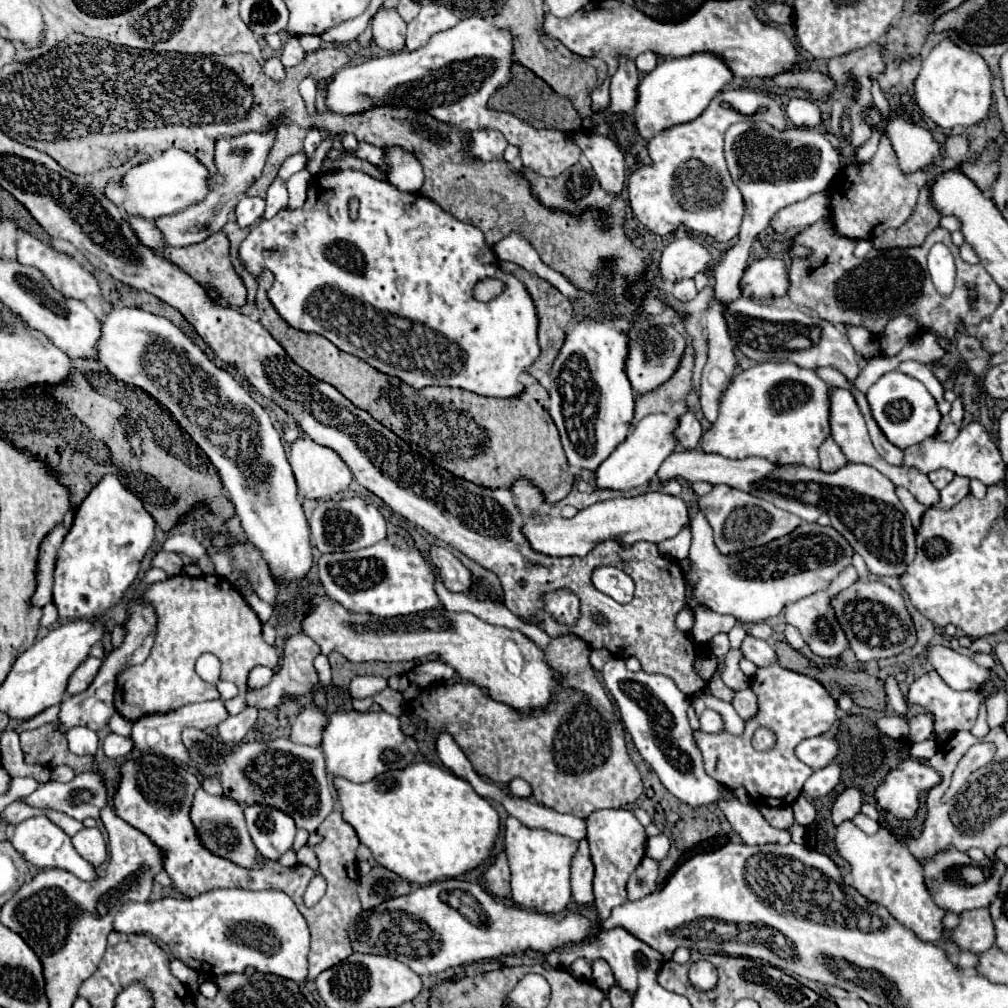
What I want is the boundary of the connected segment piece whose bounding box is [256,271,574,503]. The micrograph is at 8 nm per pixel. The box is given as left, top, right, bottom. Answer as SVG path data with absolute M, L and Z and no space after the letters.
M266 271L260 275L258 283L256 305L260 323L284 347L292 361L312 377L334 385L356 407L368 411L384 427L408 441L422 457L438 461L442 469L486 489L512 489L516 477L528 477L544 493L546 503L558 503L574 487L574 473L566 461L558 429L548 415L548 393L540 383L532 381L520 397L508 399L482 397L468 391L464 397L462 389L442 386L416 391L398 377L388 377L372 369L366 361L340 351L326 337L292 329L266 297L266 289L272 285L272 273Z

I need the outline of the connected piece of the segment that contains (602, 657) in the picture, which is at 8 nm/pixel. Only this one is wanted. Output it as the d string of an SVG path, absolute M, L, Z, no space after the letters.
M592 649L592 655L590 655L590 663L596 671L600 671L604 667L606 661L610 661L612 653L608 649Z

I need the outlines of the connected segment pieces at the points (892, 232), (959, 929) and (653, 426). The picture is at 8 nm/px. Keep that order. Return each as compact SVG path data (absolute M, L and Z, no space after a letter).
M928 187L920 191L918 203L910 219L900 229L886 229L880 237L872 239L874 249L894 249L894 247L914 247L922 245L926 233L938 227L940 213L928 201Z
M982 907L982 909L972 909L968 913L962 913L960 923L952 929L950 939L960 949L976 955L988 951L996 941L994 925L988 909Z
M664 413L648 415L644 417L630 433L628 437L612 451L612 455L600 463L600 467L594 471L594 483L598 489L614 489L614 491L628 491L638 485L648 483L662 461L674 451L676 439L674 429L678 425L678 417L670 417Z

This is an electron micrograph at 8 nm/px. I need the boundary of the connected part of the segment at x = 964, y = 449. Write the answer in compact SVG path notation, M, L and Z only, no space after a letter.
M978 421L962 427L954 441L938 441L936 437L928 437L922 443L910 445L908 449L904 449L902 467L918 469L920 473L932 473L936 469L950 469L956 475L980 479L988 487L996 485L998 481L1004 481L1006 477L1006 463L1002 461L998 447L994 445L994 441L988 437L986 429Z

